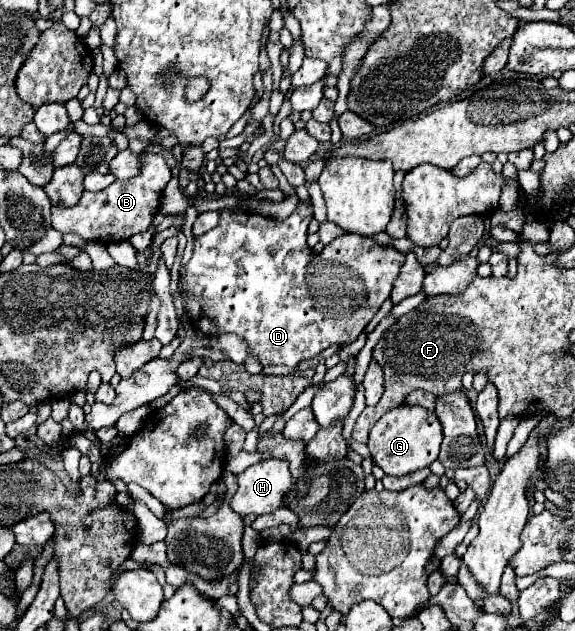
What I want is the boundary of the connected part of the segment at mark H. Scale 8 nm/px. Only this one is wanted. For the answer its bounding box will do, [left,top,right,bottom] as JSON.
[229,459,291,517]

